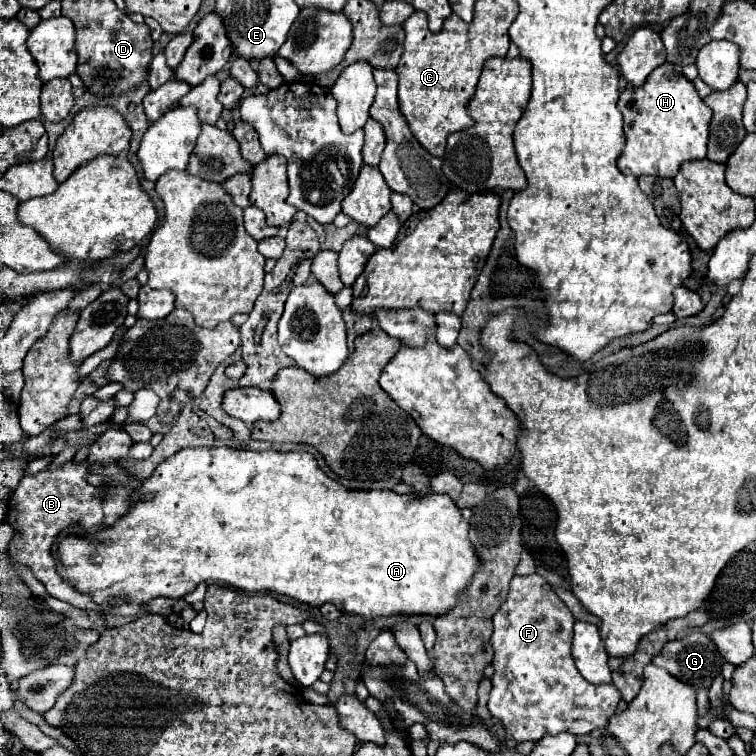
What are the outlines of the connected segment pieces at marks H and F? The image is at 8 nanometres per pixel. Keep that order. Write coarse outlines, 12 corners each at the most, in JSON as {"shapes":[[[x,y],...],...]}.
{"shapes":[[[669,62],[627,86],[623,174],[707,158],[711,108]],[[539,574],[493,616],[489,712],[515,742],[605,726],[619,690],[571,656]]]}

